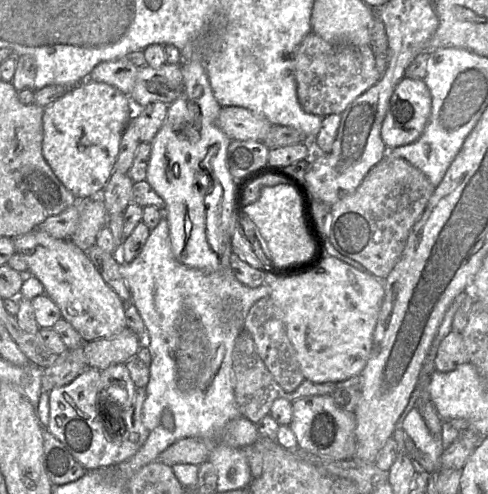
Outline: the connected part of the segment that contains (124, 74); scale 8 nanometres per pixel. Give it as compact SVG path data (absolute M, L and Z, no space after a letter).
M123 57L99 63L91 71L88 79L109 84L130 96L138 71L139 68L135 64Z

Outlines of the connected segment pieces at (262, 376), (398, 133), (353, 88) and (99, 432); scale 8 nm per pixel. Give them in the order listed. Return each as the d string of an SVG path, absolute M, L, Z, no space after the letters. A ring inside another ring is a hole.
M241 331L238 335L232 353L233 375L234 375L234 395L242 417L245 417L254 424L270 413L273 402L276 399L286 399L290 402L298 398L315 395L332 394L336 388L335 383L314 383L304 380L293 392L284 391L276 382L271 372L256 351L251 335L246 331Z
M404 77L395 87L382 123L381 137L388 149L415 142L431 115L432 97L425 80Z
M310 32L293 54L297 95L304 111L325 117L342 114L357 97L381 78L371 45L331 43Z
M87 367L70 384L49 393L49 424L47 430L58 439L87 470L108 467L128 460L144 445L149 431L140 418L133 418L133 434L113 438L106 429L104 401L100 393L100 372Z

